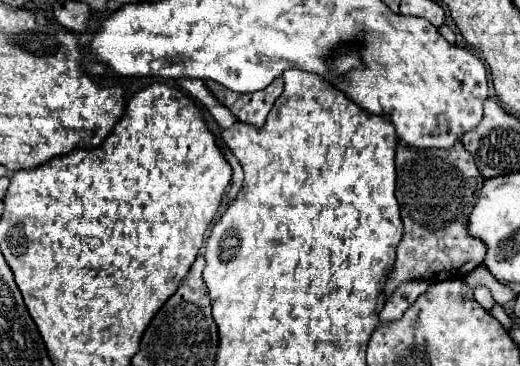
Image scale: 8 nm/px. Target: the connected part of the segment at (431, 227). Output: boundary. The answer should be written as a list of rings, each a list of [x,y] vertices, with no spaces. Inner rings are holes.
[[[403,142],[397,144],[397,202],[401,208],[401,220],[403,220],[403,238],[397,246],[397,260],[395,266],[387,278],[385,284],[385,300],[389,300],[397,286],[413,280],[425,280],[429,284],[437,284],[451,278],[463,278],[469,272],[473,272],[477,266],[483,264],[487,248],[481,240],[473,238],[467,230],[467,220],[471,216],[471,210],[477,202],[477,194],[483,184],[483,176],[479,174],[473,156],[463,148],[463,144],[455,144],[447,150],[417,150]]]

